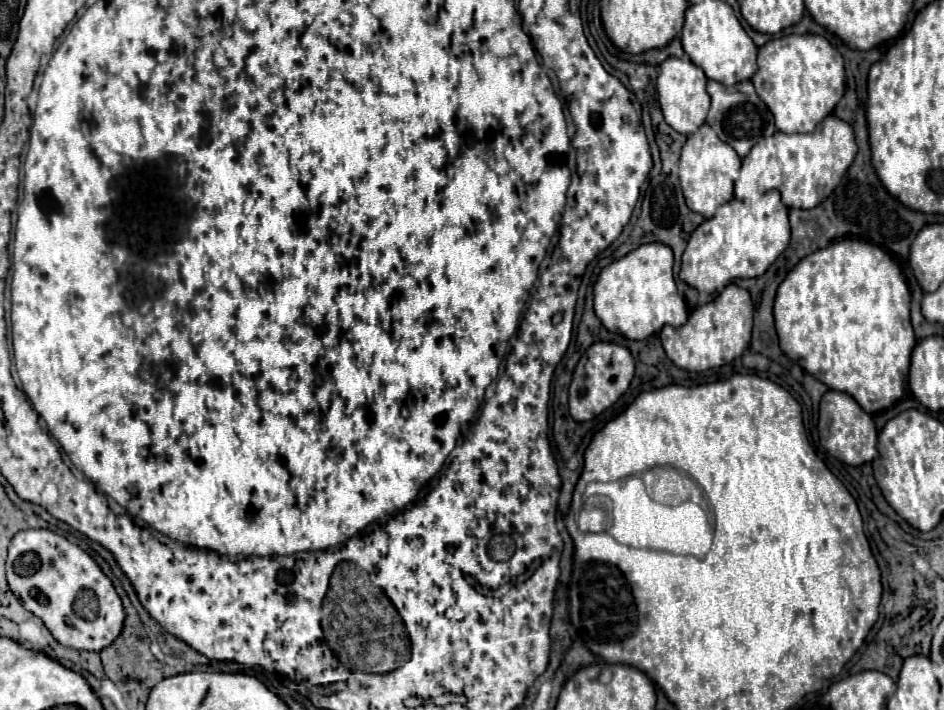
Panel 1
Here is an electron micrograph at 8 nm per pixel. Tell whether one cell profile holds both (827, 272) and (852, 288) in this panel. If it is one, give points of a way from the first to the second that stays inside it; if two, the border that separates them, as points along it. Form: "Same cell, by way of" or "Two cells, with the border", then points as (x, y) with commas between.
Same cell, by way of (842, 289)

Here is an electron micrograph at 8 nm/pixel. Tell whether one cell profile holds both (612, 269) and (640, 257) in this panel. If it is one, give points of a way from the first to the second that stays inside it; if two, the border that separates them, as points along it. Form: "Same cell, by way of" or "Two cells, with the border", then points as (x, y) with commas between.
Same cell, by way of (627, 261)

